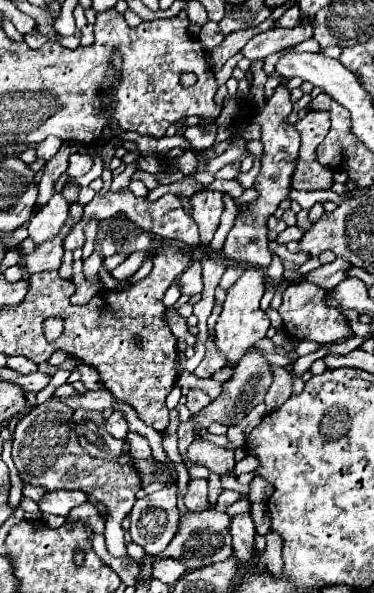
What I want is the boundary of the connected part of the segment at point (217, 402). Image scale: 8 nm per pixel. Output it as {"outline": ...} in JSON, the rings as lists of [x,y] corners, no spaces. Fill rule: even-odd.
{"outline":[[[256,349],[252,355],[244,355],[242,361],[240,361],[240,365],[234,369],[232,379],[226,381],[226,383],[222,383],[224,389],[222,389],[222,393],[220,393],[218,399],[214,399],[208,407],[204,407],[204,409],[196,415],[196,419],[190,419],[188,423],[180,423],[180,429],[178,429],[178,451],[180,451],[180,455],[182,455],[190,478],[208,479],[211,473],[208,468],[193,464],[187,458],[188,445],[190,445],[192,439],[194,439],[194,425],[200,423],[204,429],[206,429],[212,421],[218,421],[218,423],[222,423],[222,425],[226,425],[226,427],[238,425],[258,403],[264,401],[264,395],[266,395],[266,391],[268,391],[270,385],[272,385],[272,371],[270,371],[270,365],[268,365],[268,361],[264,359],[262,351]]]}

